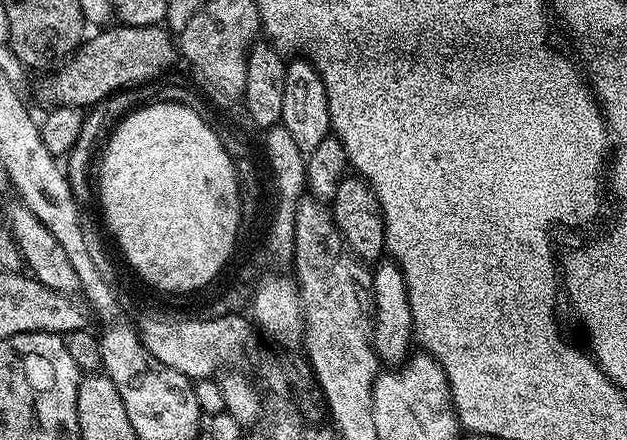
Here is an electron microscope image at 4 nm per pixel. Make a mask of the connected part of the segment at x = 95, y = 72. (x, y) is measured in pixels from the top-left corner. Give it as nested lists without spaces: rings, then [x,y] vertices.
[[[114,24],[99,30],[102,31],[95,38],[87,37],[78,53],[53,75],[55,78],[50,94],[55,98],[55,103],[77,108],[94,106],[98,101],[99,105],[123,88],[140,86],[161,78],[171,69],[169,66],[174,62],[174,54],[176,58],[175,39],[171,31],[162,26],[136,28]]]

